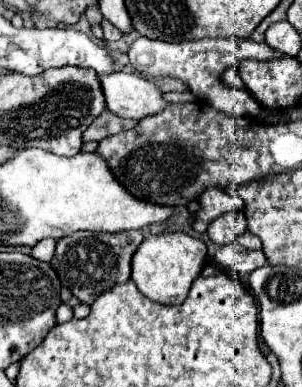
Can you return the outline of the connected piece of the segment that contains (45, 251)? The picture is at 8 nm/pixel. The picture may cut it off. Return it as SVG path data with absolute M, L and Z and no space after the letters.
M41 240L39 244L35 244L35 246L33 246L31 254L33 254L35 258L43 260L43 262L51 262L53 252L55 252L55 244L57 244L55 240Z

